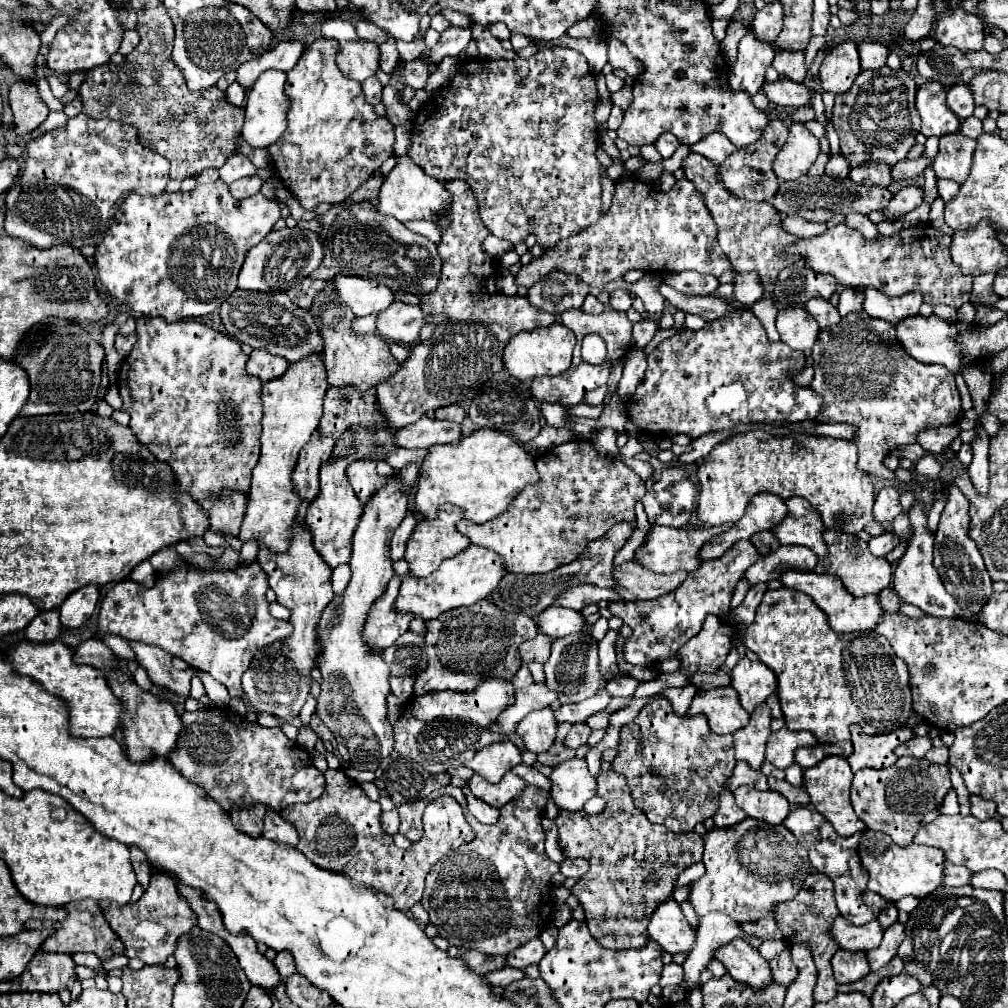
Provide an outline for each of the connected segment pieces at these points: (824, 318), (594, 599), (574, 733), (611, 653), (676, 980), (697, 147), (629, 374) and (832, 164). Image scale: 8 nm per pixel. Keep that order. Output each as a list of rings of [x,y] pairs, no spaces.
[[[813,298],[811,302],[807,302],[805,310],[817,320],[817,324],[821,328],[829,328],[829,326],[835,326],[841,322],[839,310],[829,300],[823,300],[823,298]]]
[[[575,586],[573,590],[565,590],[557,600],[557,604],[579,612],[589,604],[599,604],[601,600],[615,602],[615,600],[621,600],[621,596],[615,590],[605,590],[599,586]]]
[[[585,722],[583,724],[573,724],[571,730],[569,730],[569,734],[567,734],[567,738],[563,740],[563,746],[577,750],[579,746],[583,746],[587,742],[589,734],[591,734],[591,728]]]
[[[609,630],[607,636],[599,642],[599,662],[601,662],[601,674],[605,676],[605,680],[611,680],[611,678],[615,678],[619,674],[615,648],[613,648],[615,640],[617,640],[617,632]]]
[[[671,962],[661,970],[659,986],[665,988],[665,986],[679,986],[679,984],[683,984],[683,968]]]
[[[715,132],[715,134],[707,134],[699,142],[691,144],[689,150],[697,152],[697,154],[701,154],[705,158],[709,158],[715,166],[719,166],[723,162],[723,158],[727,158],[729,154],[733,154],[737,148],[731,142],[727,142],[725,134]]]
[[[631,348],[627,354],[627,362],[625,362],[625,370],[623,370],[623,378],[619,380],[619,394],[623,398],[629,398],[637,384],[643,380],[643,372],[645,372],[647,360],[641,348]]]
[[[835,154],[835,156],[829,158],[827,168],[825,168],[825,174],[831,176],[831,178],[847,178],[849,176],[849,170],[851,170],[849,162],[841,154]]]

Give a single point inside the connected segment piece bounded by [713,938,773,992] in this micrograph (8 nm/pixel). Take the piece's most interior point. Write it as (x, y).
(745, 965)

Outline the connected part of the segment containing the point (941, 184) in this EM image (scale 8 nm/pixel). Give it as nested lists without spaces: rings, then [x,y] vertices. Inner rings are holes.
[[[937,180],[937,190],[939,190],[939,196],[943,198],[943,202],[949,202],[959,192],[959,184],[949,182],[949,180]]]

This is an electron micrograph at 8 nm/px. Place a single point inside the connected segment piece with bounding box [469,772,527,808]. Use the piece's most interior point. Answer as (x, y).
(509, 786)

